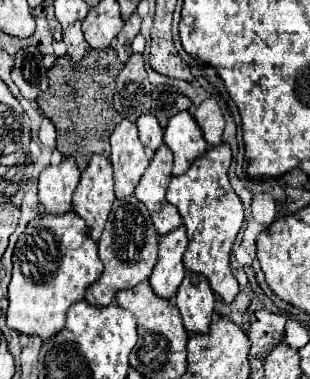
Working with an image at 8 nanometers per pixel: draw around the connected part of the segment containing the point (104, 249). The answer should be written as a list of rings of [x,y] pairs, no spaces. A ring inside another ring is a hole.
[[[134,195],[116,199],[112,205],[112,211],[108,215],[104,233],[98,241],[100,259],[104,263],[102,277],[86,291],[86,303],[96,307],[112,305],[114,293],[122,289],[132,289],[140,281],[148,279],[154,265],[156,265],[156,247],[158,247],[158,233],[154,229],[154,223],[150,219],[150,213],[144,203],[140,203]]]

